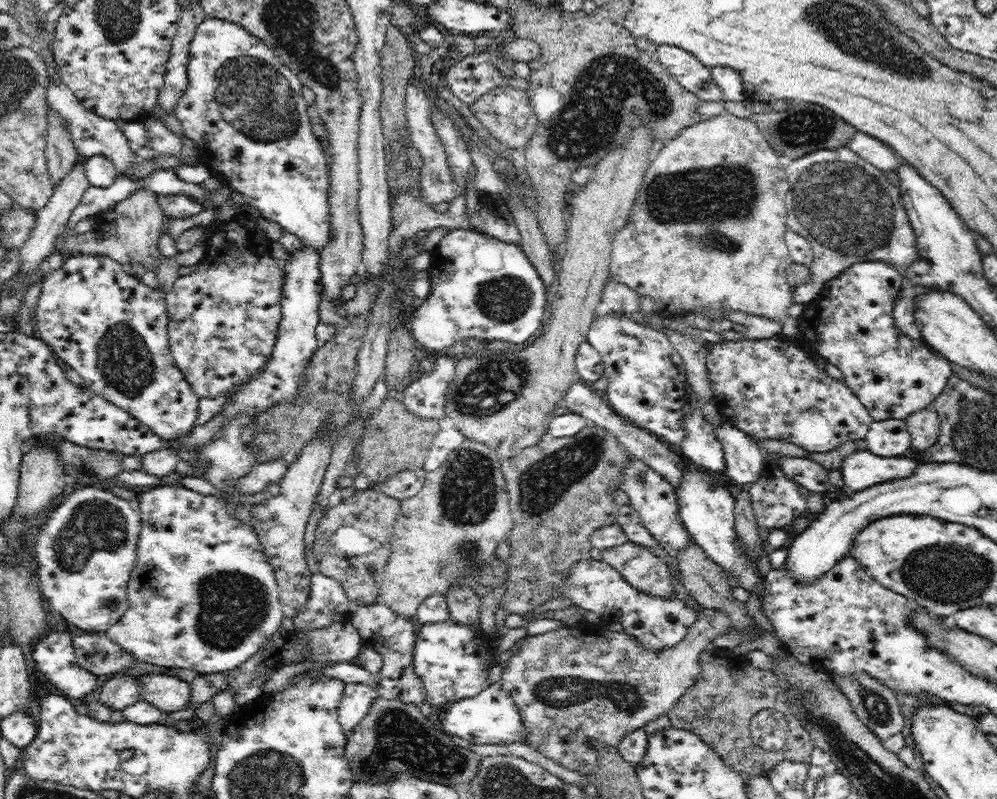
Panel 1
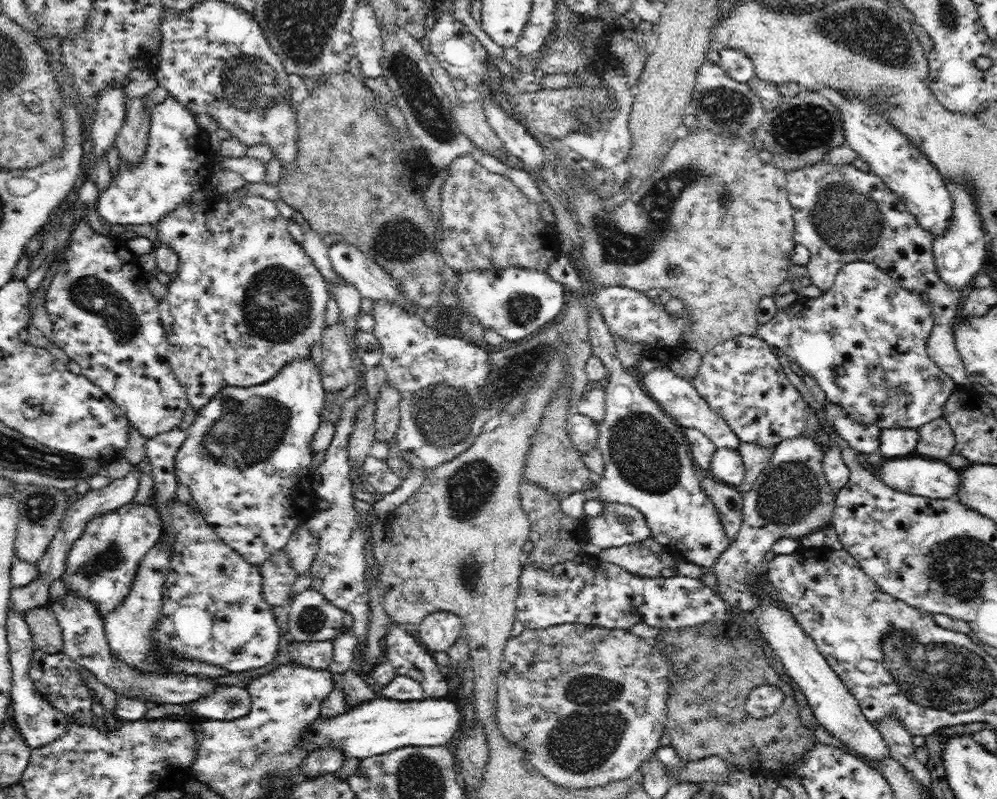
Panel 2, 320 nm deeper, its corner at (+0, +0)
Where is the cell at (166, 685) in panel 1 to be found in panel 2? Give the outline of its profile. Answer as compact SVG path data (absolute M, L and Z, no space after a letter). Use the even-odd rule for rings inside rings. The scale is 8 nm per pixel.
M218 686L212 694L187 703L196 720L236 720L246 716L251 708L251 696L245 687Z

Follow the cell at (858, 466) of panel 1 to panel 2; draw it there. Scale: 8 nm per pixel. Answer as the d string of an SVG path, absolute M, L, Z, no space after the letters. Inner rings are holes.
M904 456L900 458L886 458L880 464L873 464L877 469L876 477L884 481L888 487L920 497L950 499L960 488L959 470L952 468L947 462L940 459L925 458L922 456Z

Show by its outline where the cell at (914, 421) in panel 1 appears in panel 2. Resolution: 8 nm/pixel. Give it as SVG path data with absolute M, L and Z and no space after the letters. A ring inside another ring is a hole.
M943 417L919 426L917 431L919 438L914 448L915 455L944 461L944 458L953 453L955 436Z

